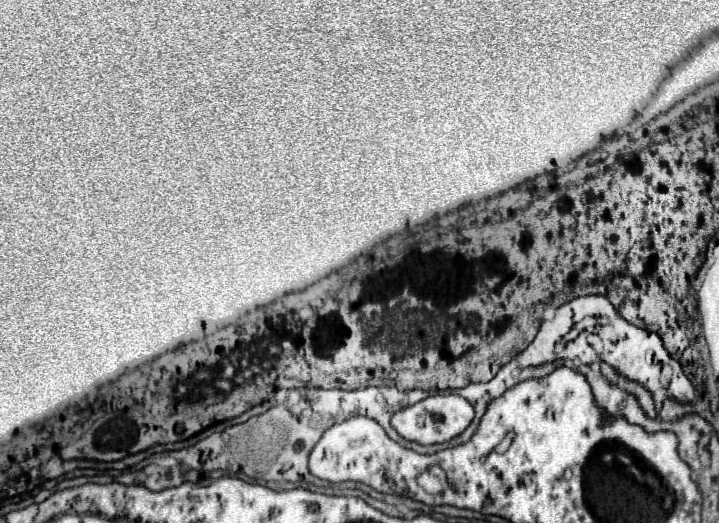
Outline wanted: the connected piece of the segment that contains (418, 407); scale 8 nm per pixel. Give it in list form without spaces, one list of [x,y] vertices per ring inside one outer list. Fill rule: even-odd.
[[[437,394],[393,414],[391,424],[405,440],[413,440],[419,444],[441,444],[459,436],[471,424],[473,416],[475,416],[475,410],[465,398],[457,394]]]

